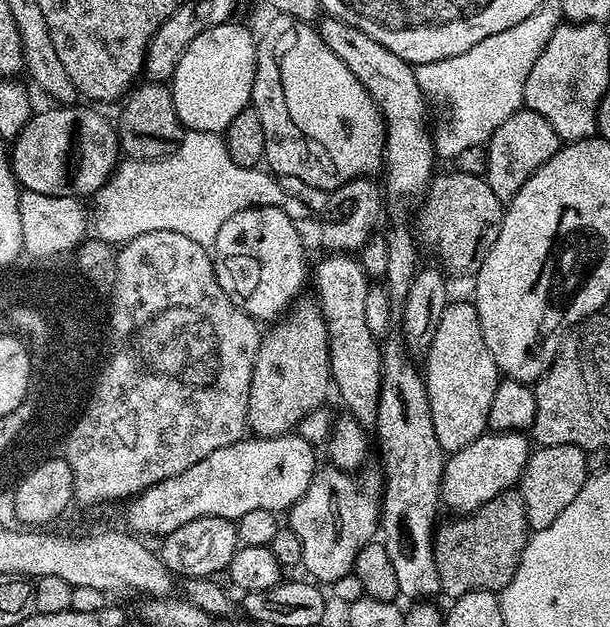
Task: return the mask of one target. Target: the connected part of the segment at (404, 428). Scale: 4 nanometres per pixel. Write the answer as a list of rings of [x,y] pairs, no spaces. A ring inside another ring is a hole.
[[[386,344],[381,355],[381,390],[377,399],[375,430],[377,429],[377,449],[381,452],[381,473],[385,476],[385,482],[381,485],[381,493],[379,492],[379,540],[387,551],[387,559],[391,559],[391,571],[398,594],[402,598],[433,599],[433,596],[441,593],[433,558],[433,535],[435,522],[438,520],[441,469],[445,466],[445,457],[439,447],[439,439],[435,439],[422,370],[418,366],[416,369],[405,358],[406,350],[400,344],[397,345]]]

